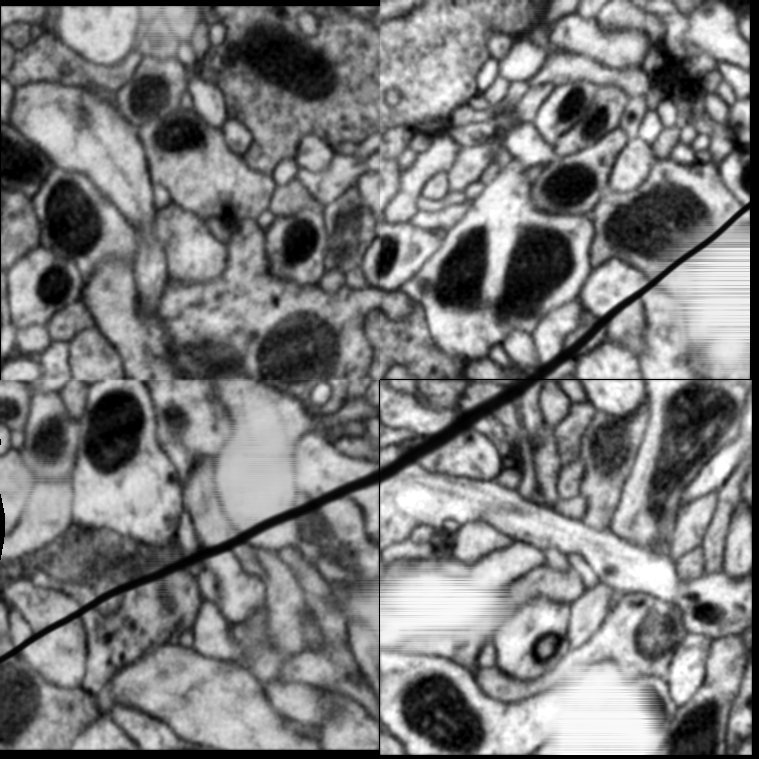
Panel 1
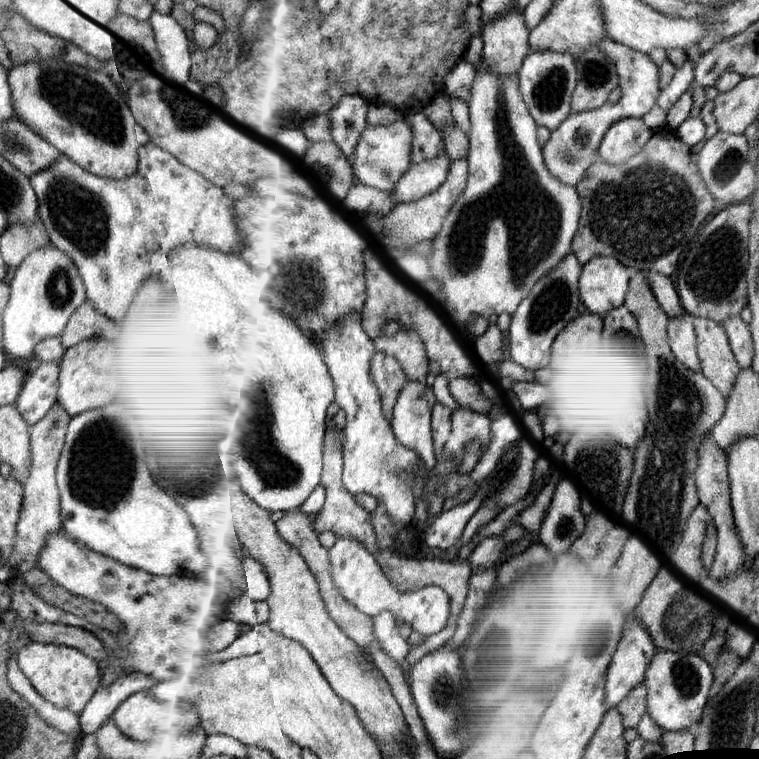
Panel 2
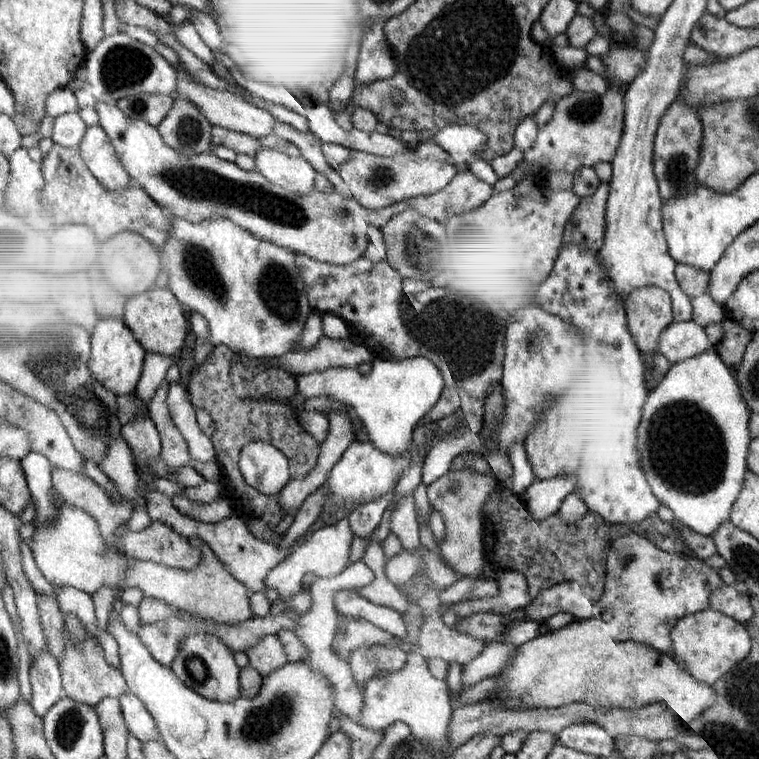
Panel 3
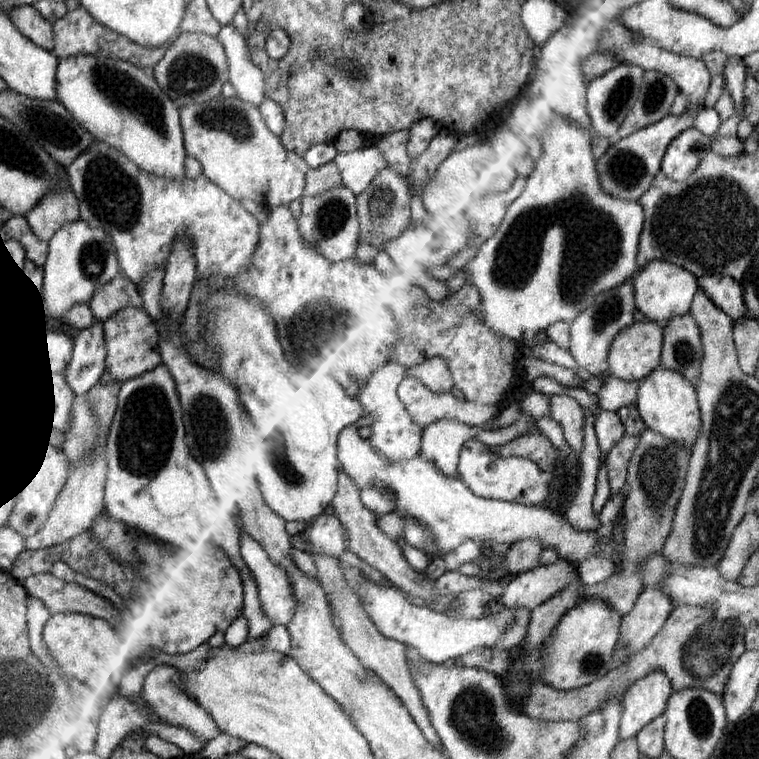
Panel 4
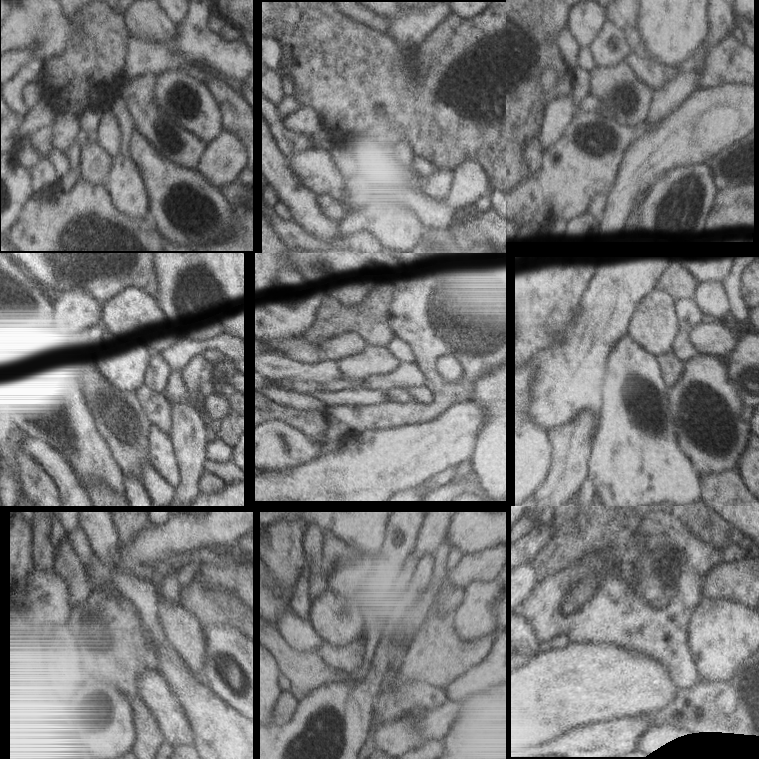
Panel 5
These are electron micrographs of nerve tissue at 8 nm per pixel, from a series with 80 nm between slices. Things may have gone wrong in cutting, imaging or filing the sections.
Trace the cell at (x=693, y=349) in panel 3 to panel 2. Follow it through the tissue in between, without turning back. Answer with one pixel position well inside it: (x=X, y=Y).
(x=6, y=387)

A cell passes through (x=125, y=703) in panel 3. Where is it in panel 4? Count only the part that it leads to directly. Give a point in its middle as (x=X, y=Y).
(x=648, y=699)

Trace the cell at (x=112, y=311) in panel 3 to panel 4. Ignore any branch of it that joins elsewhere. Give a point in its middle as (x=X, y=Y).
(x=683, y=352)

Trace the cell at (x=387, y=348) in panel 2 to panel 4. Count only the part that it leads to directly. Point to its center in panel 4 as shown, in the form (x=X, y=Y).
(x=435, y=373)

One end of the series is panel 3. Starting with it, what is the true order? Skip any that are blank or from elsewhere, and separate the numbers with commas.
3, 5, 1, 4, 2

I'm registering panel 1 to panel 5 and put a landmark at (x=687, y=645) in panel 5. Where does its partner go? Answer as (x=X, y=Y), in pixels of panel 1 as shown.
(x=86, y=651)

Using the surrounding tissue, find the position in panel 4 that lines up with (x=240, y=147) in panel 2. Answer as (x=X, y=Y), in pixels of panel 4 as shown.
(x=281, y=178)

